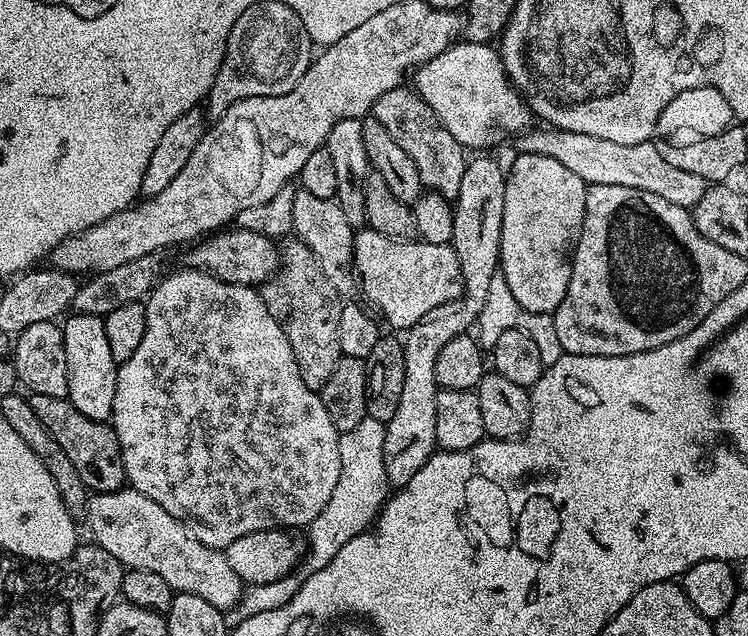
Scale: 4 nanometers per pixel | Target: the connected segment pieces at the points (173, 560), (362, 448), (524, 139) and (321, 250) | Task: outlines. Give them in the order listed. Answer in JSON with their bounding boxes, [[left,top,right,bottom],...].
[[87,486,244,610],[306,416,390,569],[515,127,710,210],[292,190,357,294]]

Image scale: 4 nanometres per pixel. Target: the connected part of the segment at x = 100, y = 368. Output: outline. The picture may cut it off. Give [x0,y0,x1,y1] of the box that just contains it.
[62,312,118,421]

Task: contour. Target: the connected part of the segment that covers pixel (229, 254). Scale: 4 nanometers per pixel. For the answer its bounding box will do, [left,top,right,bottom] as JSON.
[187,226,282,286]

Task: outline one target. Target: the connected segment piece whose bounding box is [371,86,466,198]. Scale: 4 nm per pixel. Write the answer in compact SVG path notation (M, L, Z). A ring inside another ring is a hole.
M407 86L386 90L386 94L382 94L374 102L371 115L382 122L382 126L390 130L394 142L398 142L398 146L402 146L402 150L406 150L406 154L414 158L425 189L449 198L458 194L462 186L466 150L456 141L454 134L450 134L450 130L440 124L434 110L430 110L430 106L415 90Z

